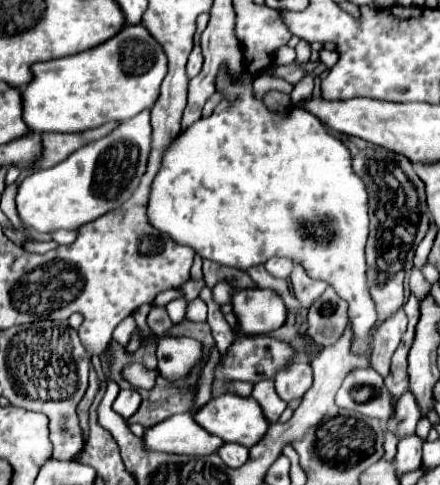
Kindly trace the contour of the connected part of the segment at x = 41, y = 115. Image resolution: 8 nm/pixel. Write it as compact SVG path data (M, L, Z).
M127 24L113 38L99 46L83 50L73 56L39 62L31 66L31 82L21 90L23 98L23 122L33 132L81 132L97 128L111 120L129 120L145 108L151 108L159 96L159 86L167 74L167 58L161 46L147 32L143 24Z

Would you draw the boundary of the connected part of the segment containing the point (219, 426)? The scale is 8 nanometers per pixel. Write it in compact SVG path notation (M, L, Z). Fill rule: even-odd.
M221 394L217 398L211 398L203 408L193 414L193 420L199 422L201 428L205 428L209 434L223 438L223 442L237 442L247 448L259 442L269 428L269 422L265 420L259 404L253 398L241 398L235 394Z

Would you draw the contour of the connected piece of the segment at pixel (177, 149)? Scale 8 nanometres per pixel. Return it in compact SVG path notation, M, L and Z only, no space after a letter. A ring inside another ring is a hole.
M225 66L219 68L215 88L223 94L223 100L209 118L193 122L167 146L161 168L151 184L147 202L149 224L167 234L173 242L191 246L201 258L223 266L247 270L275 256L293 260L293 264L303 266L311 278L325 280L347 300L355 332L353 352L365 352L369 348L367 332L377 320L365 278L365 242L369 228L365 184L353 174L349 148L339 138L303 108L291 108L285 114L271 112L263 100L253 94L253 78L249 70L231 74ZM309 218L333 218L335 238L329 246L305 238L301 222L309 222Z

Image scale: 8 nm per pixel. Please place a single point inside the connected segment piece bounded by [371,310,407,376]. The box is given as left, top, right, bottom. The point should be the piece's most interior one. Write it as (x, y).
(388, 335)

